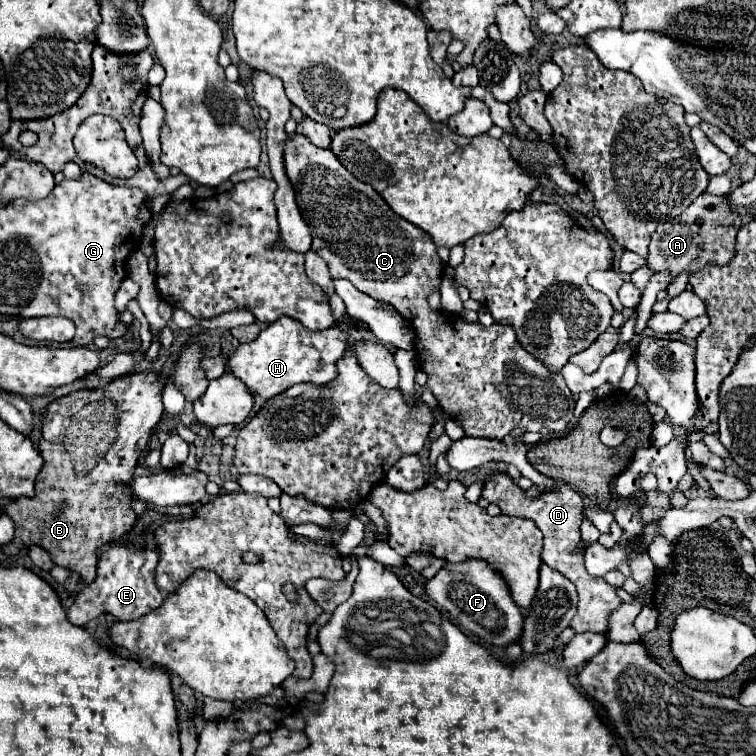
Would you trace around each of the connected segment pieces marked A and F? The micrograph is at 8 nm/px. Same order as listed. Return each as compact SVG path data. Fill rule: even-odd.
M703 193L679 217L657 223L657 229L651 235L647 267L653 273L667 271L671 275L671 281L683 271L693 275L695 271L707 265L723 267L731 263L731 259L735 259L735 243L739 227L741 227L741 217L737 209L729 205L727 197L715 197Z
M465 559L463 563L445 563L435 577L425 581L425 591L453 623L475 635L487 647L507 647L523 635L525 617L511 597L505 577L485 559Z

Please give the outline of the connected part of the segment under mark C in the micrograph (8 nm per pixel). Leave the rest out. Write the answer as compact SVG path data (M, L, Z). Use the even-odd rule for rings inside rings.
M303 135L295 139L295 145L285 145L283 163L287 179L295 189L299 211L311 229L311 249L327 263L333 279L351 281L359 291L369 293L373 299L395 307L399 315L403 315L403 319L413 325L417 333L415 351L419 355L421 369L429 375L427 383L441 409L463 427L465 435L503 439L513 429L523 429L537 431L547 437L567 427L567 423L573 419L575 399L565 385L565 379L559 373L547 371L547 367L537 363L533 355L527 355L527 351L519 347L515 331L511 331L507 323L493 323L489 329L485 329L479 323L465 323L457 315L429 309L427 297L439 289L441 273L445 267L437 255L437 245L433 243L431 235L393 213L393 209L373 187L359 183L351 173L347 173L339 159L335 159L331 149L311 145L311 141Z

